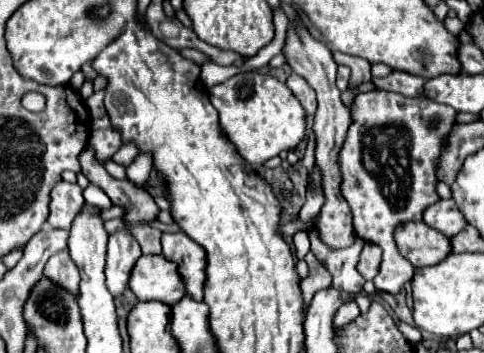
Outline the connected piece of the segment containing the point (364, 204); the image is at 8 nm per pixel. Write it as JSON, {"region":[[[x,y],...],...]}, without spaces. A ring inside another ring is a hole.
{"region":[[[373,89],[359,93],[351,105],[351,127],[339,151],[341,195],[351,207],[357,237],[383,249],[383,261],[375,287],[387,293],[399,289],[413,279],[415,267],[399,253],[395,229],[407,221],[421,221],[429,205],[439,201],[437,165],[445,149],[445,137],[455,127],[457,111],[443,103],[421,97],[405,97],[399,93]],[[439,117],[439,127],[431,129],[429,119]]]}

